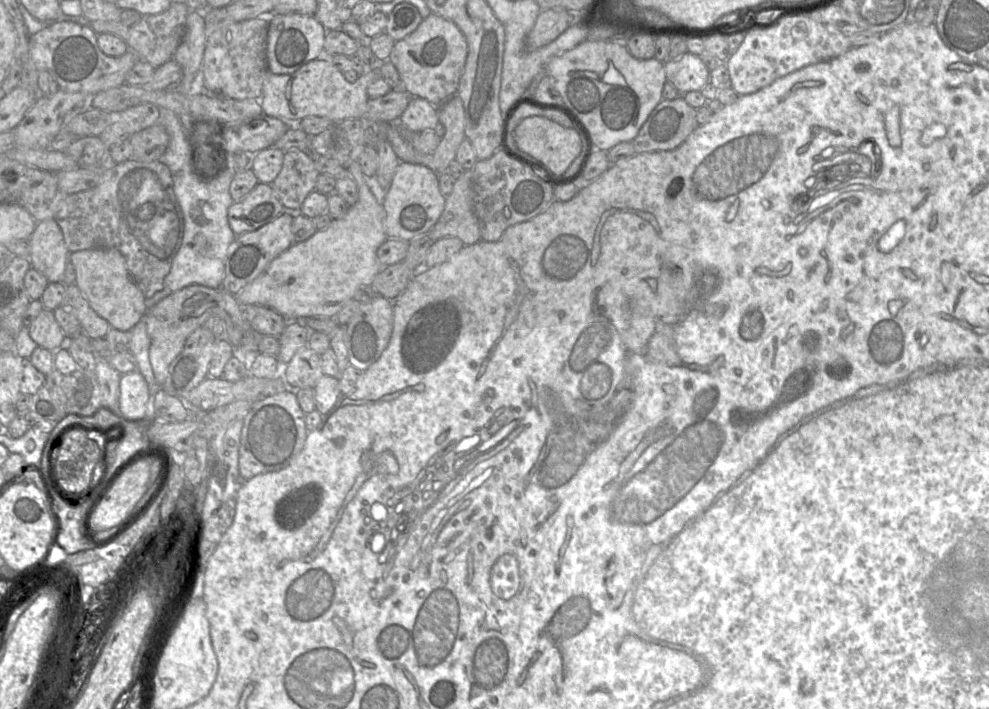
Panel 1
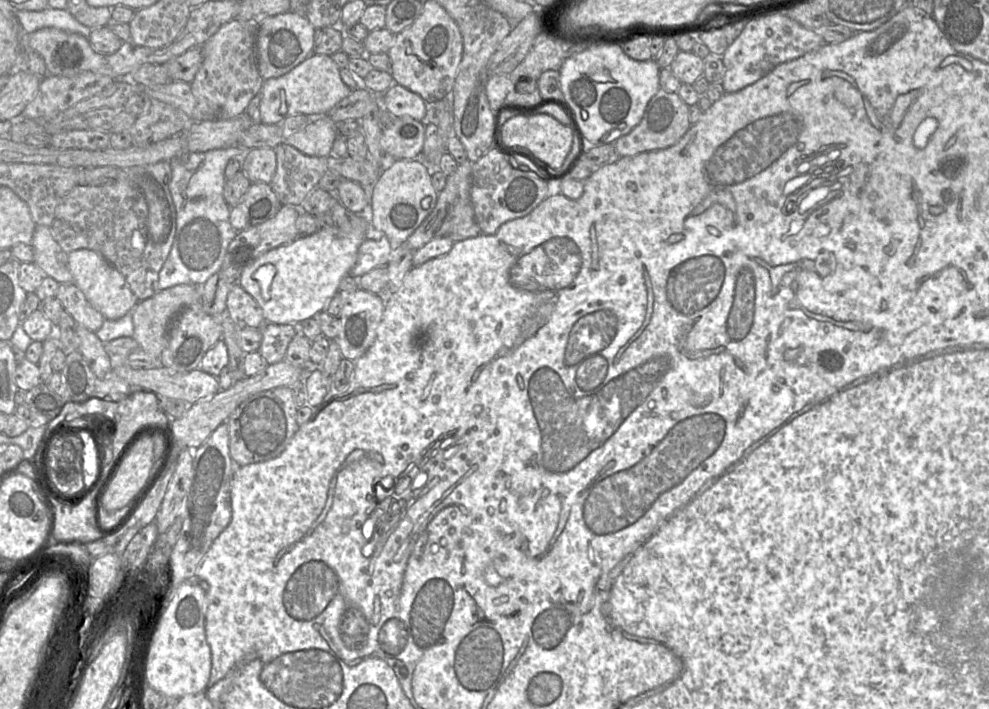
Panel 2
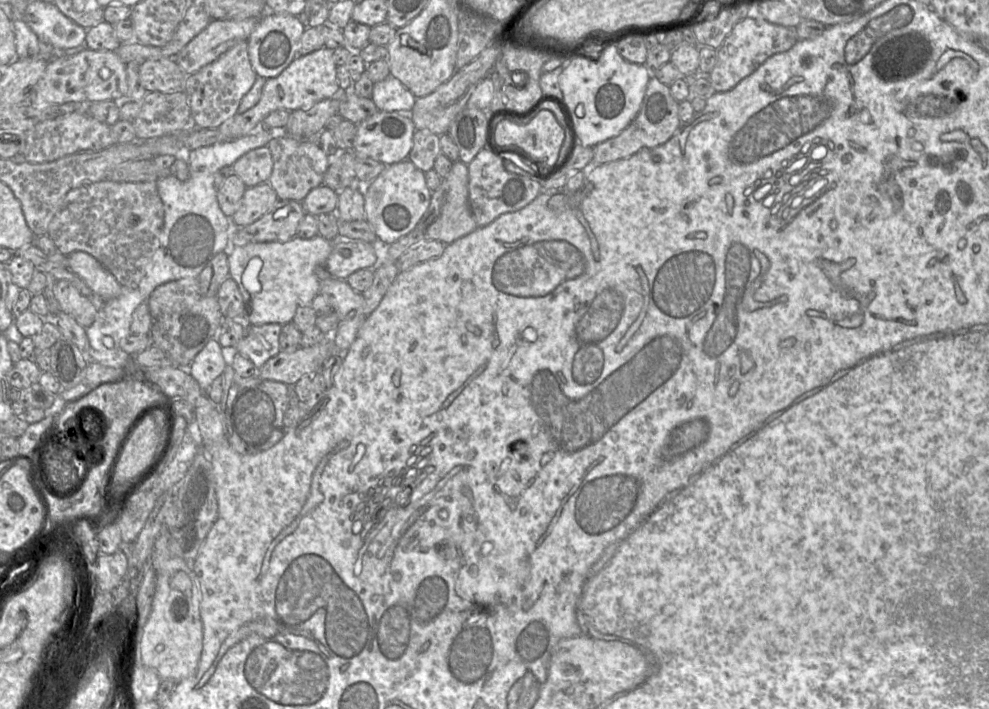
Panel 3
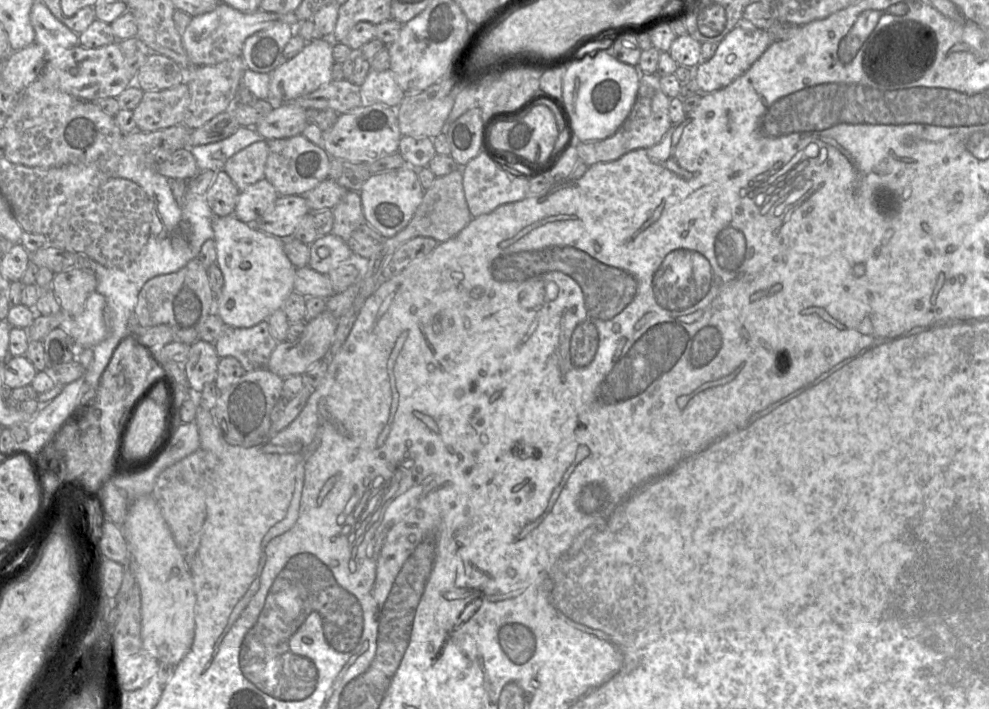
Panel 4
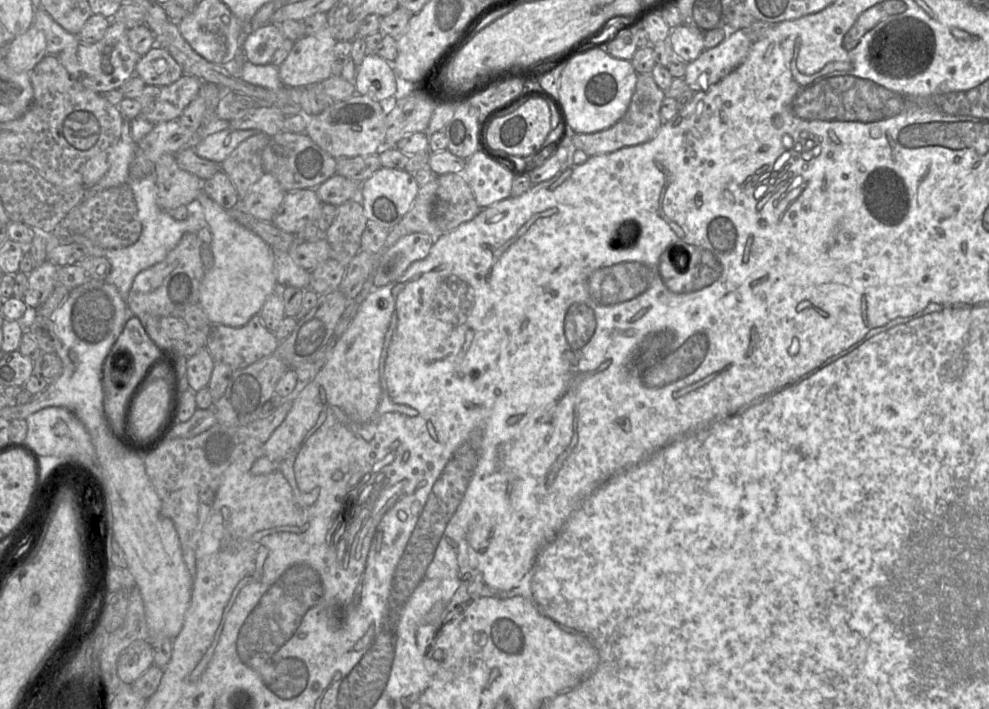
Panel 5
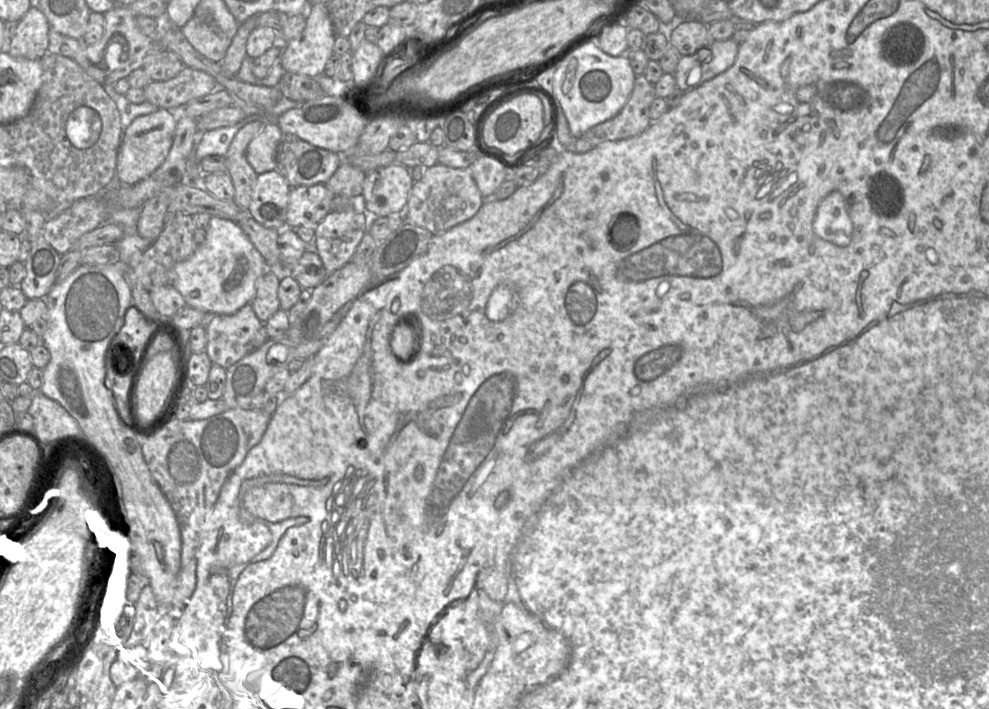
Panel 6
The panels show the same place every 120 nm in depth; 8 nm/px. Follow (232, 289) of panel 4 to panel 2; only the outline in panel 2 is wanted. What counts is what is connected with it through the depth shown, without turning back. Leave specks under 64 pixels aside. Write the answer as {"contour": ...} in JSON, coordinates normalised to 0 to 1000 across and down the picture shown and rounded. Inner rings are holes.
{"contour":[[[340,317],[322,323],[312,333],[301,333],[296,340],[275,351],[259,365],[245,384],[242,402],[261,427],[269,454],[302,458],[328,439],[329,430],[343,410],[345,395],[353,388],[359,375],[363,348],[373,334],[377,334],[375,329],[352,329]]]}

